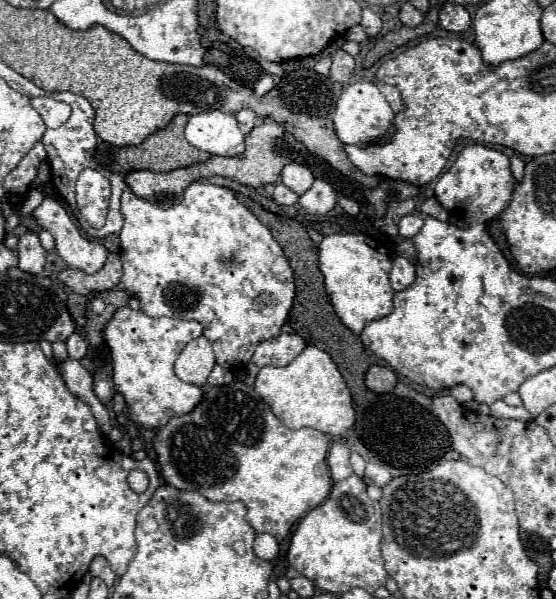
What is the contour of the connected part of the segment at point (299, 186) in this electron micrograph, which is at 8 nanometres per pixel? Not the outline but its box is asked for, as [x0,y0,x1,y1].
[281,162,315,194]

